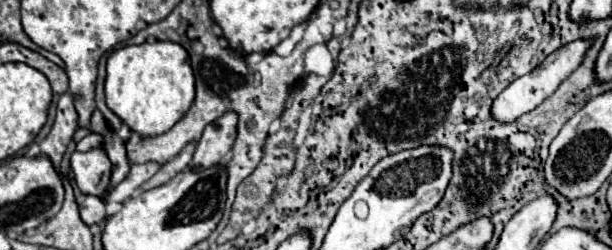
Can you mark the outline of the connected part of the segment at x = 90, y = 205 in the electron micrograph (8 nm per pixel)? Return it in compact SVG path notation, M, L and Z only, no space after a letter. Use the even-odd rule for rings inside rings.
M85 196L85 200L81 202L81 218L89 226L105 222L105 202L99 196Z

